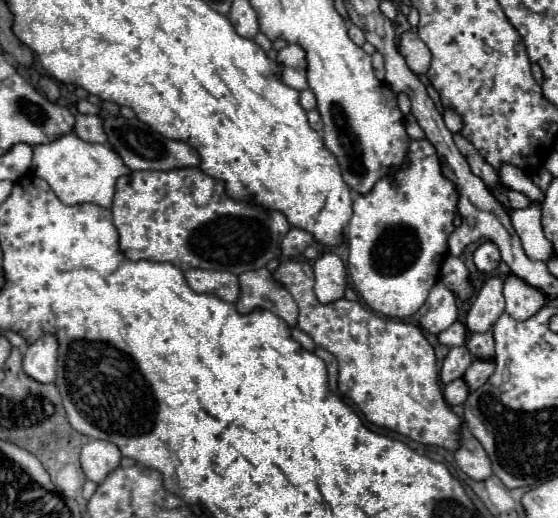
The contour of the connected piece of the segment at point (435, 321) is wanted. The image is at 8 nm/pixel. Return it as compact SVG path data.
M436 282L434 288L430 290L428 300L418 310L418 316L420 316L420 324L428 332L440 334L450 324L454 324L456 318L458 318L458 308L456 308L454 294L442 282Z

